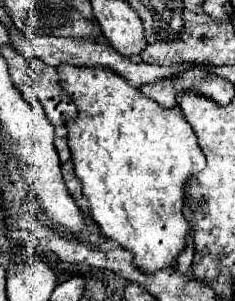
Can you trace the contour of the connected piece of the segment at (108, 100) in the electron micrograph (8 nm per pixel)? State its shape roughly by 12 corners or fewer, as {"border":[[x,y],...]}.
{"border":[[59,66],[91,216],[143,274],[191,226],[205,154],[179,108]]}

